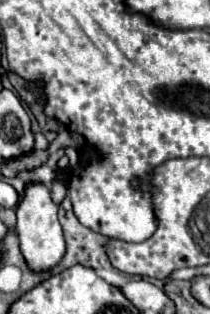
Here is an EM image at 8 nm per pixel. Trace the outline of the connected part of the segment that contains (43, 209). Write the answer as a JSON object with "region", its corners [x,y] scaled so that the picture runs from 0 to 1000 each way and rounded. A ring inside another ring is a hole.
{"region":[[[138,586],[119,599],[119,624],[81,656],[81,752],[100,777],[100,809],[157,866],[205,866],[262,854],[310,809],[310,771],[290,713],[271,701],[271,656],[243,637],[243,618],[214,586]]]}

